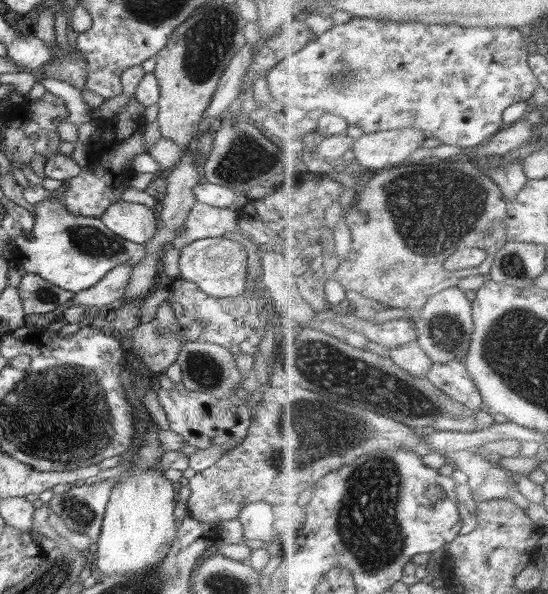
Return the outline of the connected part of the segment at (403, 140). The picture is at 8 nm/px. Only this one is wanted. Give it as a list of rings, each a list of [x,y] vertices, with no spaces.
[[[416,128],[379,131],[361,136],[354,151],[361,168],[387,170],[409,161],[425,139],[425,133]]]

